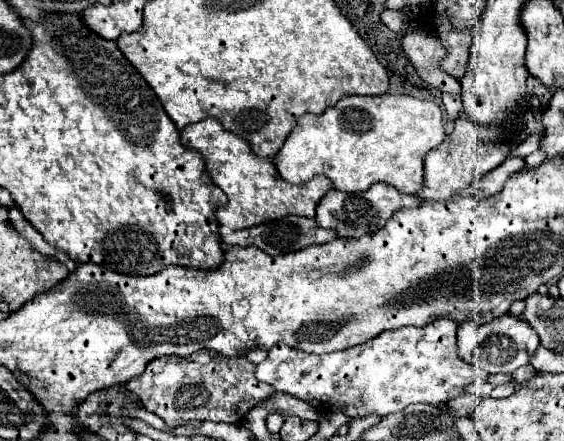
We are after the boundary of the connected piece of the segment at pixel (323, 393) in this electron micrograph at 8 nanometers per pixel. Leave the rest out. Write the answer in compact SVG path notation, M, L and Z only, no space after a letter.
M441 318L431 322L423 328L399 328L389 330L365 344L339 350L333 354L305 354L297 348L291 348L287 344L277 344L269 350L269 356L257 364L255 376L261 382L271 384L277 392L289 392L307 404L311 404L315 410L327 410L327 412L343 412L351 418L363 418L369 414L387 416L391 412L401 412L409 404L441 404L445 400L457 398L463 394L463 390L473 382L475 368L471 364L465 364L457 356L457 342L455 342L457 322L451 318Z

